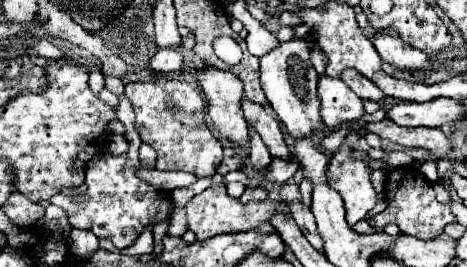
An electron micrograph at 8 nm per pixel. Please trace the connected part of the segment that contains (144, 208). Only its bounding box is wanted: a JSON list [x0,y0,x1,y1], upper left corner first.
[51,78,169,250]

